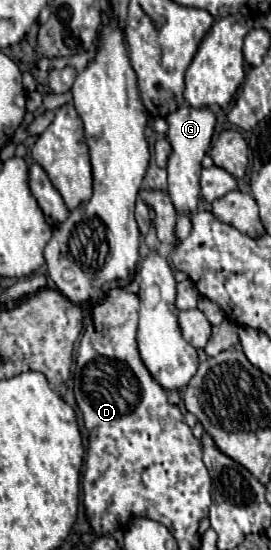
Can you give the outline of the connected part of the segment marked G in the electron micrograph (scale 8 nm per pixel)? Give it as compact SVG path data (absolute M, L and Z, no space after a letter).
M183 105L173 115L167 117L169 133L167 139L173 147L173 153L169 155L169 197L177 211L193 213L199 201L199 175L201 175L201 159L211 147L211 137L215 133L215 115L209 107L191 107Z

